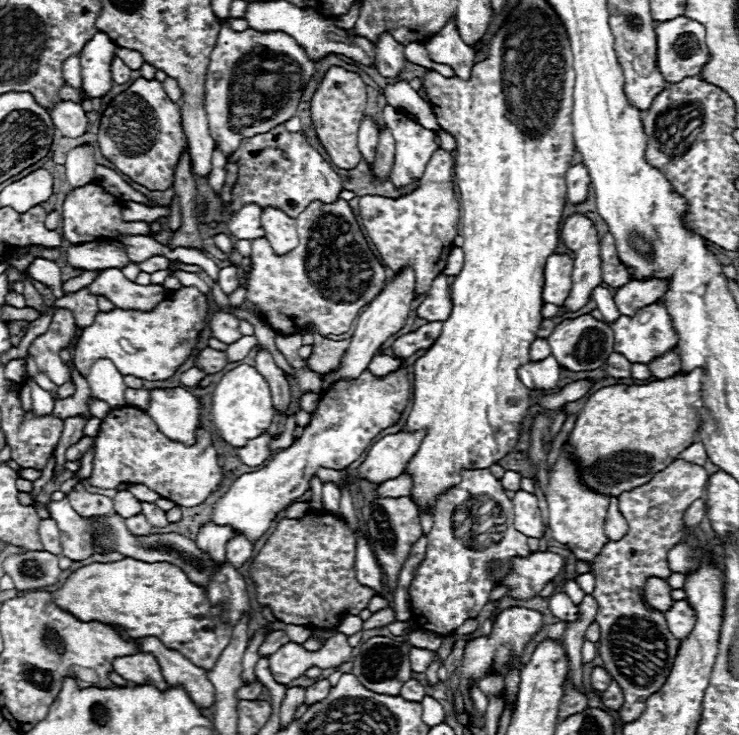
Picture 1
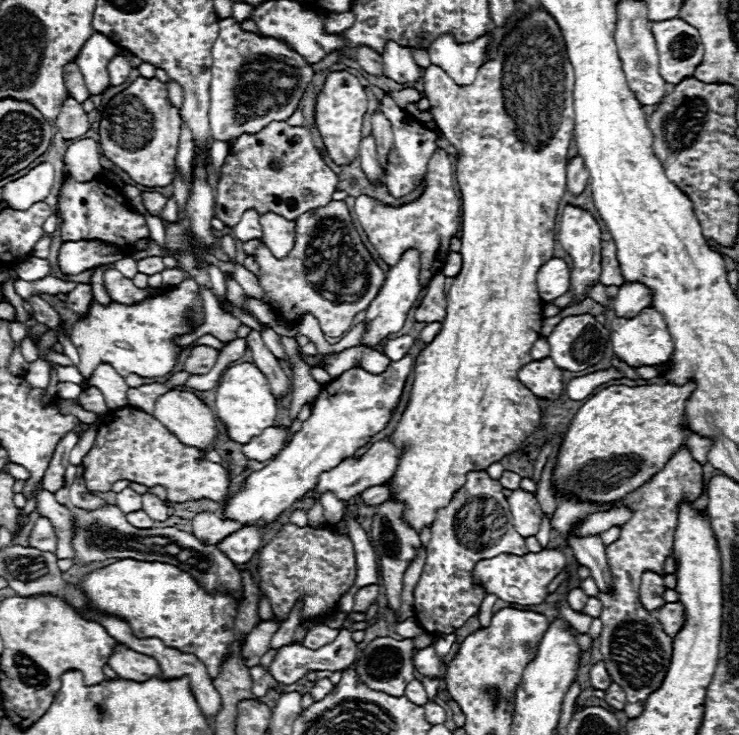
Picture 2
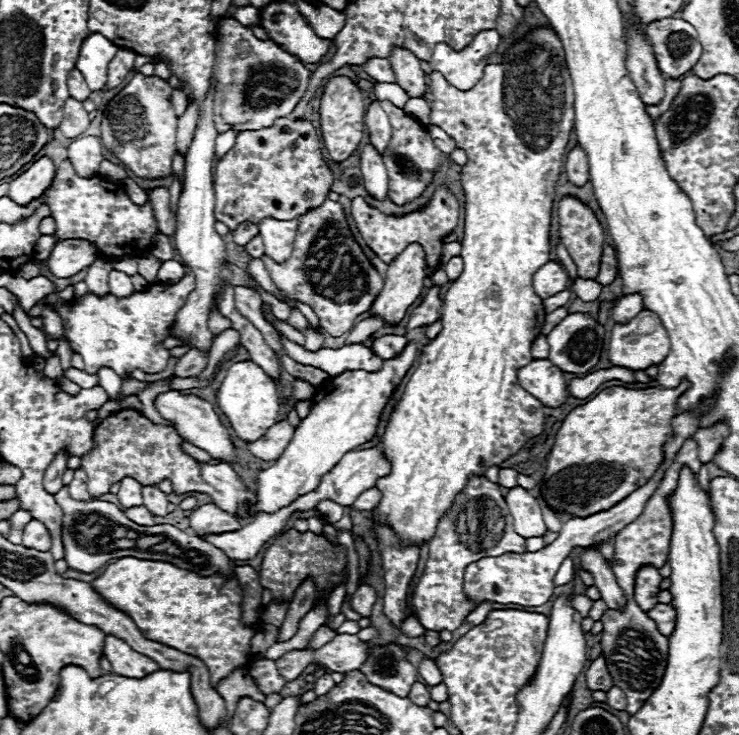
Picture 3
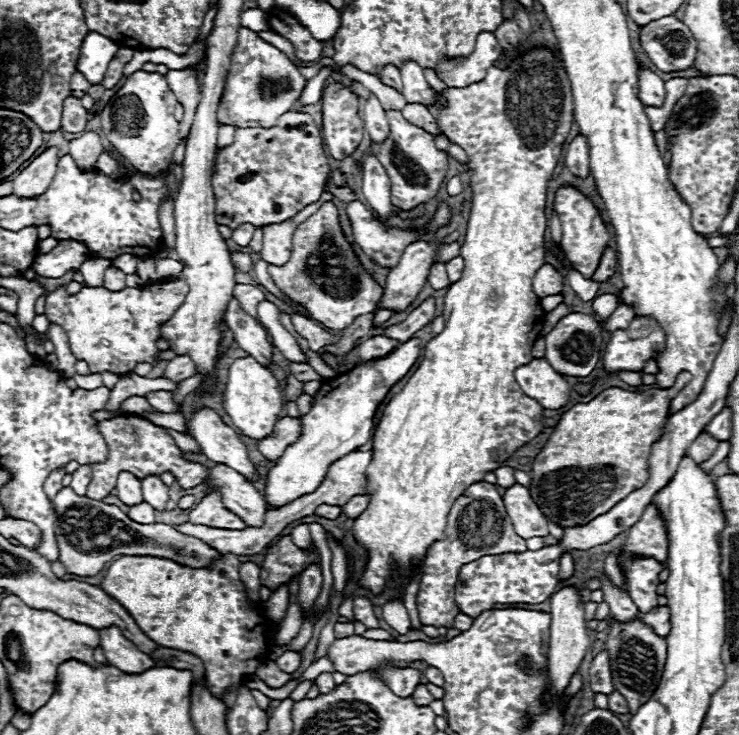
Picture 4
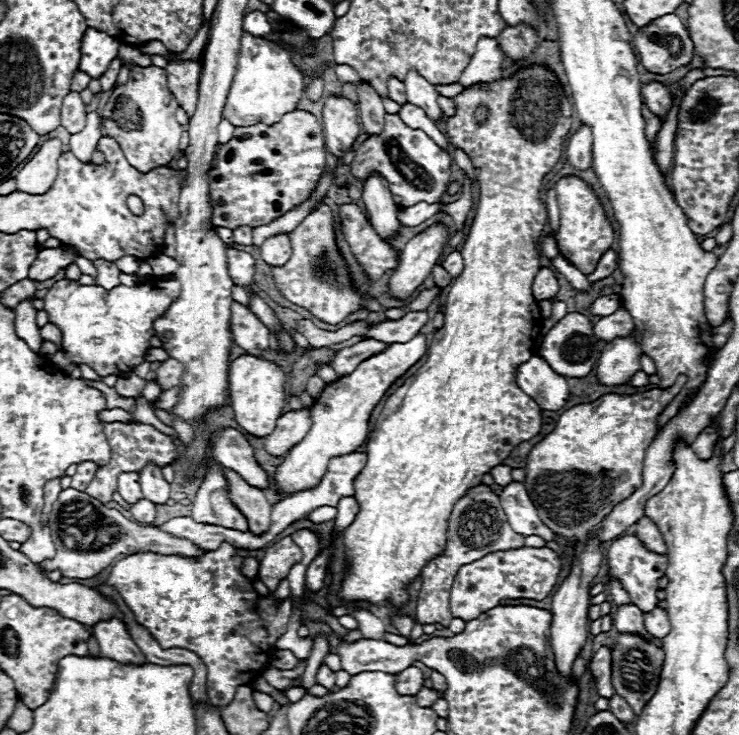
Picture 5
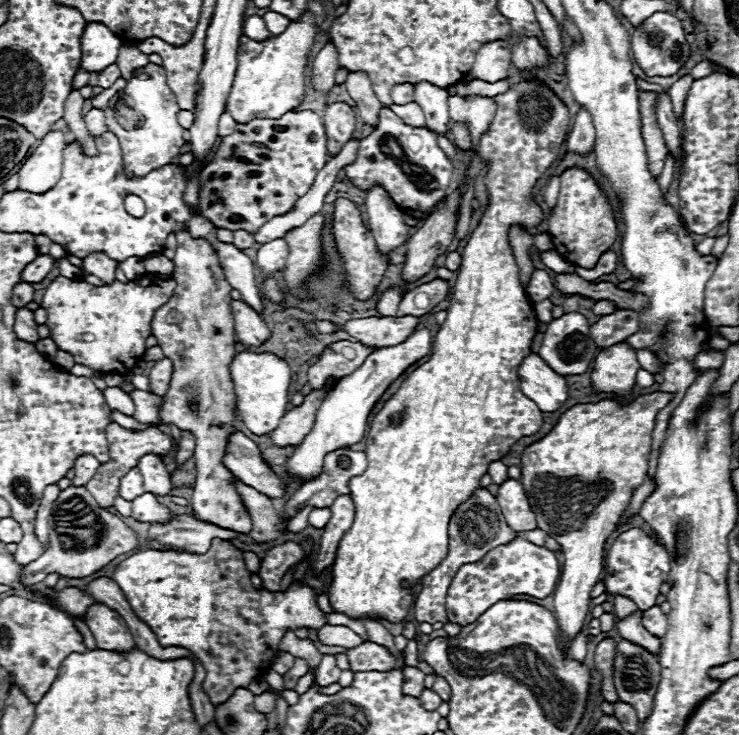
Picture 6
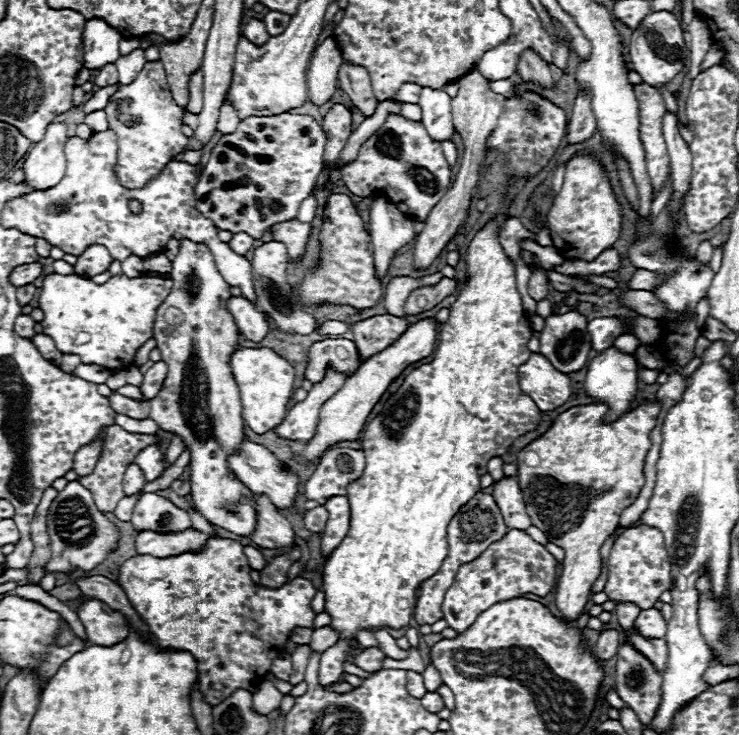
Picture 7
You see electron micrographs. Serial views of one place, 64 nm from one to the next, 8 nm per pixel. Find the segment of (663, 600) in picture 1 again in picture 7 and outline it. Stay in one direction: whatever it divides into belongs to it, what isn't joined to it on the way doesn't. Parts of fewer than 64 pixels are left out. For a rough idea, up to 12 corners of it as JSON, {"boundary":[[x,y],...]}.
{"boundary":[[626,528],[608,556],[612,602],[654,608],[672,588],[658,528]]}

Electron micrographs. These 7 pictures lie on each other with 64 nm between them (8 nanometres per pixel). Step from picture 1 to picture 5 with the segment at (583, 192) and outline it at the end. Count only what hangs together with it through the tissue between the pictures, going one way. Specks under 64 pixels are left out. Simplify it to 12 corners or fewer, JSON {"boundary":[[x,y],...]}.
{"boundary":[[582,124],[568,140],[566,156],[578,170],[592,164],[592,130]]}

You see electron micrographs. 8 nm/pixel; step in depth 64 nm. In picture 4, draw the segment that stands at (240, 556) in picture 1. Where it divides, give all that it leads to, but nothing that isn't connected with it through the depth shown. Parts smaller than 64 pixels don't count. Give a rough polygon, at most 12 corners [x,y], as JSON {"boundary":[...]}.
{"boundary":[[266,512],[262,528],[224,530],[174,526],[210,548],[236,556],[258,554],[286,524],[312,512]]}

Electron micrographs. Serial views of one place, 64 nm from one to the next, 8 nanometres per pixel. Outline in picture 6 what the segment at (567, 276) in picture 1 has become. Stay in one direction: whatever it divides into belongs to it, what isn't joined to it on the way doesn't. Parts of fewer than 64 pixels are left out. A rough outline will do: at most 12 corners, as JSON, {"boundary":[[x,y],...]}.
{"boundary":[[534,270],[528,284],[532,302],[554,292],[554,280],[546,270]]}

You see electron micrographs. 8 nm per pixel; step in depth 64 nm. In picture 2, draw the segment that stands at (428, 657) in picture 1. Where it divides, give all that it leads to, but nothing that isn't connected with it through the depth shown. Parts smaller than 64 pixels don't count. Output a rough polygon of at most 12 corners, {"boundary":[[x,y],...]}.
{"boundary":[[434,645],[419,649],[414,658],[416,672],[440,678]]}

